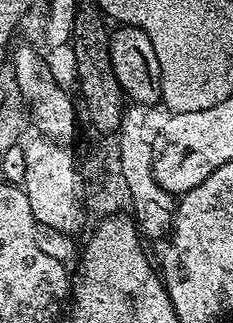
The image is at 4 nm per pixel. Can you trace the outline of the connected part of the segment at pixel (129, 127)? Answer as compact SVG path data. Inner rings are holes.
M129 104L124 110L121 125L116 132L116 142L120 149L119 163L126 183L126 192L132 203L133 216L139 225L141 234L147 239L163 238L164 231L169 232L173 226L174 201L170 191L164 190L156 181L154 175L154 158L152 145L155 143L155 134L162 124L158 109L142 104Z

